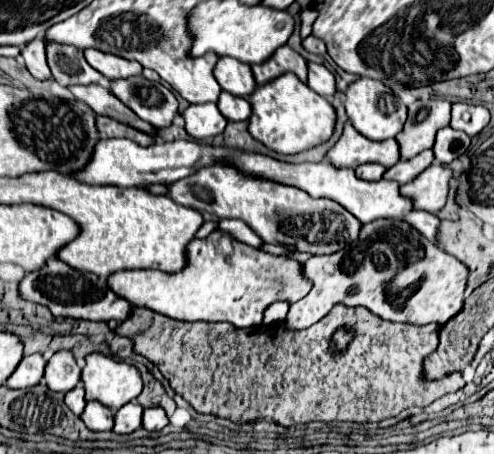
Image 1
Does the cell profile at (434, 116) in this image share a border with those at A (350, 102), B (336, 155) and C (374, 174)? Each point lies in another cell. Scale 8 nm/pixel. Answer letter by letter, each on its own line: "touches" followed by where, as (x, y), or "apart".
A: touches (403, 123)
B: touches (398, 148)
C: apart

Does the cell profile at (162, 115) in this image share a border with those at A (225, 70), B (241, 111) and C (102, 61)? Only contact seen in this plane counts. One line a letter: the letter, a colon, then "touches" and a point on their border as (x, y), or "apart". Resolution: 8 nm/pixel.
A: apart
B: apart
C: touches (126, 78)

